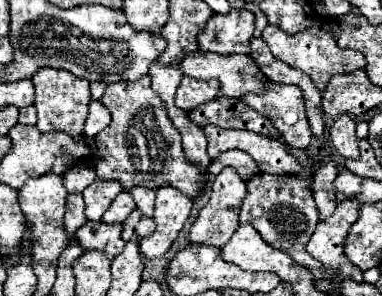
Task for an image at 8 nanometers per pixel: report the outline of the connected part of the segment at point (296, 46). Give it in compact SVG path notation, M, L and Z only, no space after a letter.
M316 21L312 27L308 27L308 31L300 31L296 35L288 35L288 33L280 31L280 27L276 29L274 25L268 25L262 33L262 39L266 41L266 45L270 47L270 51L276 59L280 59L286 65L310 75L320 91L324 91L324 87L330 83L330 79L334 75L354 73L358 69L364 69L364 65L366 65L366 59L362 55L336 47L336 41L332 39L332 33L330 33L330 27L326 21L324 23Z

